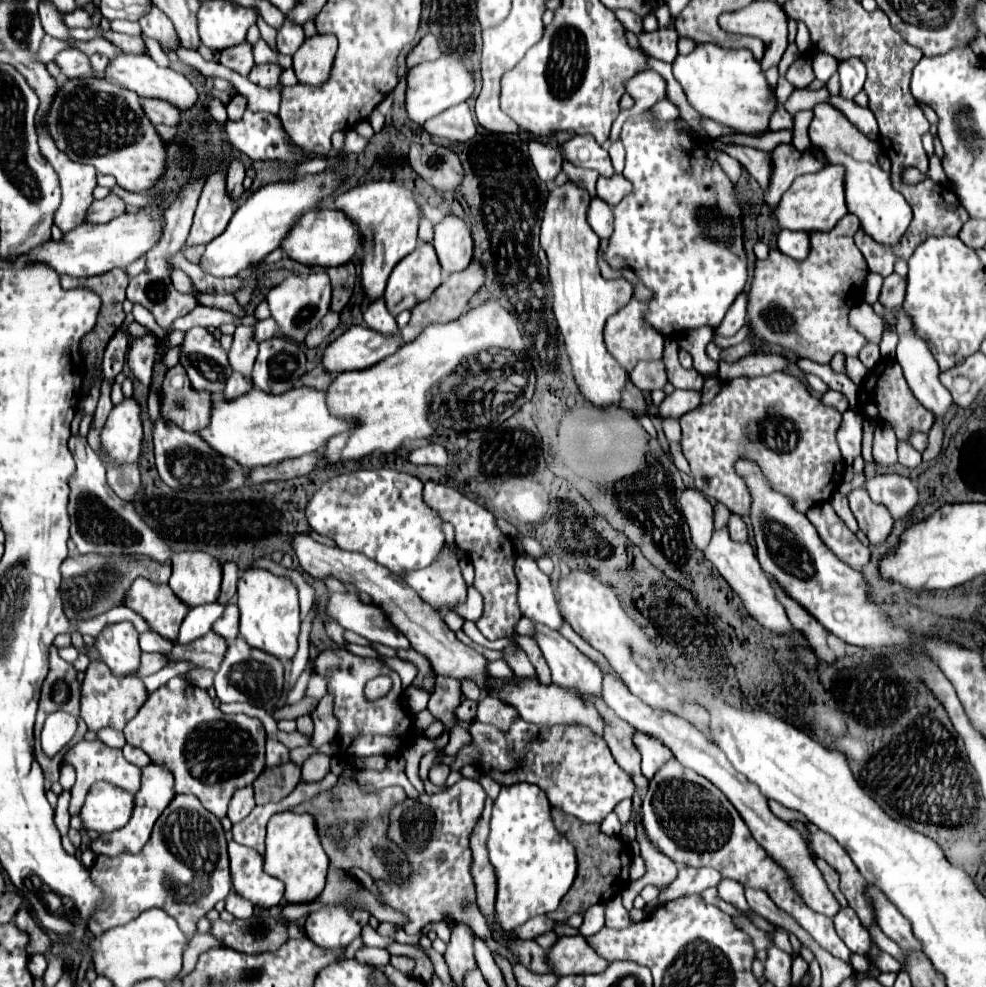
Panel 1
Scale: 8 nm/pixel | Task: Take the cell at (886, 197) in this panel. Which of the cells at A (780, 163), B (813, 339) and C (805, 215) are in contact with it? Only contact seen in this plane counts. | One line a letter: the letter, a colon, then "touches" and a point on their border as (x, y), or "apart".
A: touches (823, 158)
B: touches (856, 217)
C: touches (843, 183)

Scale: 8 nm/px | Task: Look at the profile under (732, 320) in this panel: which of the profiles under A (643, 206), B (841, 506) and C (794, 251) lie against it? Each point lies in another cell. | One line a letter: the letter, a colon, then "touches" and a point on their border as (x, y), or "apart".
A: touches (730, 306)
B: apart
C: apart

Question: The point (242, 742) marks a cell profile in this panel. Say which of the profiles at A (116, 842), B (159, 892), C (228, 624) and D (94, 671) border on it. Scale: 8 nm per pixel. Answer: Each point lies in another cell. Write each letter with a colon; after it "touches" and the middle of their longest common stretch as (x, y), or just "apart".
A: touches (169, 770)
B: touches (200, 803)
C: apart
D: touches (136, 712)

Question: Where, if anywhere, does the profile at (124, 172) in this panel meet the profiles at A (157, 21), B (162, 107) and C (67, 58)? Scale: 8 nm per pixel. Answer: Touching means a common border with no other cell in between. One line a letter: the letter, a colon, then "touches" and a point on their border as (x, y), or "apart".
A: apart
B: touches (145, 113)
C: touches (85, 78)

